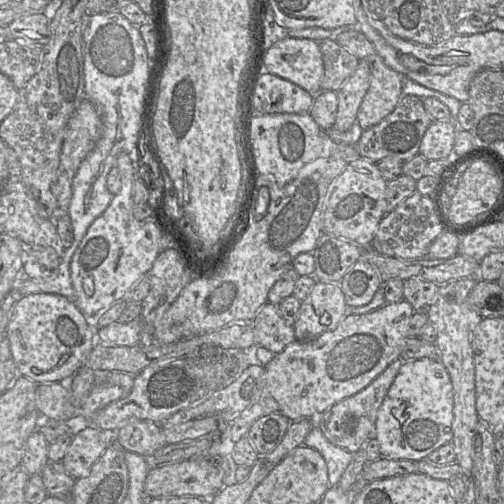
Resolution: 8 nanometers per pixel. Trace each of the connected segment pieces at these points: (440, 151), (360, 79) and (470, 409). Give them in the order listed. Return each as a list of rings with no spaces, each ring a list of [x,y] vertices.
[[[433,120],[422,138],[419,154],[428,161],[452,155],[458,129],[453,120]]]
[[[359,60],[354,73],[337,91],[338,109],[334,128],[345,132],[357,121],[357,113],[369,88],[371,63]]]
[[[463,278],[438,284],[438,298],[430,305],[426,314],[429,321],[437,329],[435,346],[438,349],[439,360],[447,369],[454,390],[454,420],[452,423],[456,462],[461,466],[464,476],[472,476],[472,448],[476,434],[476,426],[480,417],[476,410],[475,366],[472,349],[472,333],[483,319],[469,305],[467,298],[479,278]]]

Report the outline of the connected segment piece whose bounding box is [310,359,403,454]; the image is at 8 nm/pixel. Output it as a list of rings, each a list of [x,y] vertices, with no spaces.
[[[401,359],[395,360],[363,390],[334,404],[318,418],[310,418],[313,420],[313,427],[318,426],[331,443],[352,454],[362,449],[367,440],[370,437],[374,437],[378,409],[392,385],[402,362]]]

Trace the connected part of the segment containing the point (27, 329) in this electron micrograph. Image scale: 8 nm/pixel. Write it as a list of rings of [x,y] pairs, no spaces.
[[[50,293],[18,296],[6,338],[18,374],[40,383],[67,382],[85,364],[96,343],[92,321],[67,297]]]

